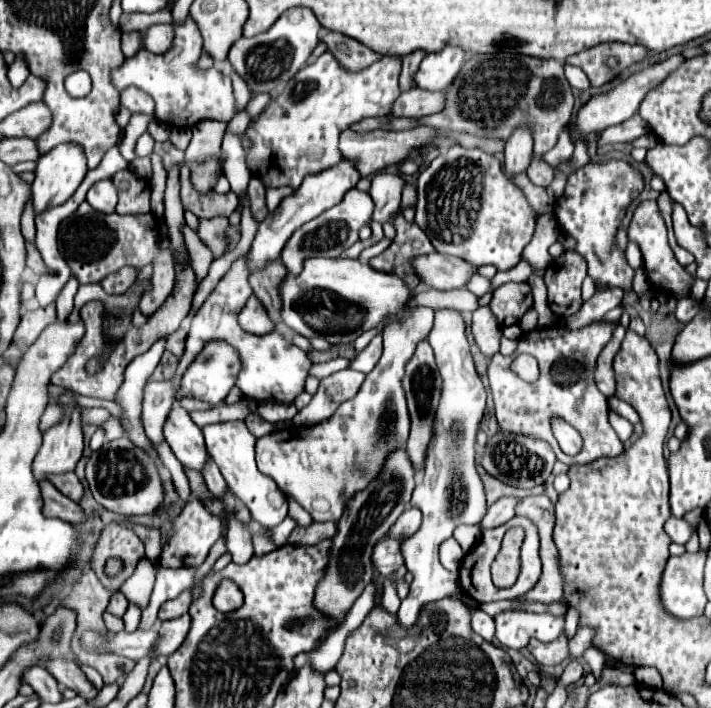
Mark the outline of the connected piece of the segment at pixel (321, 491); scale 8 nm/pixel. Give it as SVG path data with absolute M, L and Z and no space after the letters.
M415 307L409 321L401 321L401 325L385 325L383 355L353 399L341 403L329 419L317 425L279 429L257 439L259 471L295 499L313 521L339 521L353 495L367 489L383 471L387 457L405 445L409 435L403 391L405 365L413 357L417 343L427 339L431 327L433 309L429 307Z

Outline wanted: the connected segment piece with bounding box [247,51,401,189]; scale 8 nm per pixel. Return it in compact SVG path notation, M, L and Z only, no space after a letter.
M329 51L323 53L315 63L301 69L301 73L297 73L297 77L293 77L293 81L287 83L281 95L263 109L255 125L247 129L247 137L253 143L253 149L249 151L249 157L247 157L247 165L251 173L261 177L267 187L291 185L297 189L297 185L301 185L307 175L317 175L337 165L341 161L337 141L343 129L347 129L351 123L361 121L363 117L391 113L393 103L397 95L401 93L397 85L399 71L401 71L401 63L393 57L383 57L381 61L361 71L347 71Z

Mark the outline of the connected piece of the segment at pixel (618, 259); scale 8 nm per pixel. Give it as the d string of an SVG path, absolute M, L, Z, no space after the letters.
M621 159L589 163L585 167L577 167L573 173L567 175L565 193L557 199L555 217L561 231L575 239L575 251L585 257L589 265L589 277L595 281L595 287L599 291L611 287L619 287L623 291L633 289L635 269L629 267L625 251L617 247L615 237L627 207L641 195L643 187L643 175Z

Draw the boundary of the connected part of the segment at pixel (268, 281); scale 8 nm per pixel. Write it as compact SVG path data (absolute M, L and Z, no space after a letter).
M273 261L273 265L269 265L269 269L265 269L263 273L253 273L249 275L249 285L253 289L253 295L263 303L265 311L269 313L271 321L275 323L275 331L281 333L285 339L293 337L293 331L283 323L281 319L281 283L285 281L287 273L285 267L281 265L281 261Z

